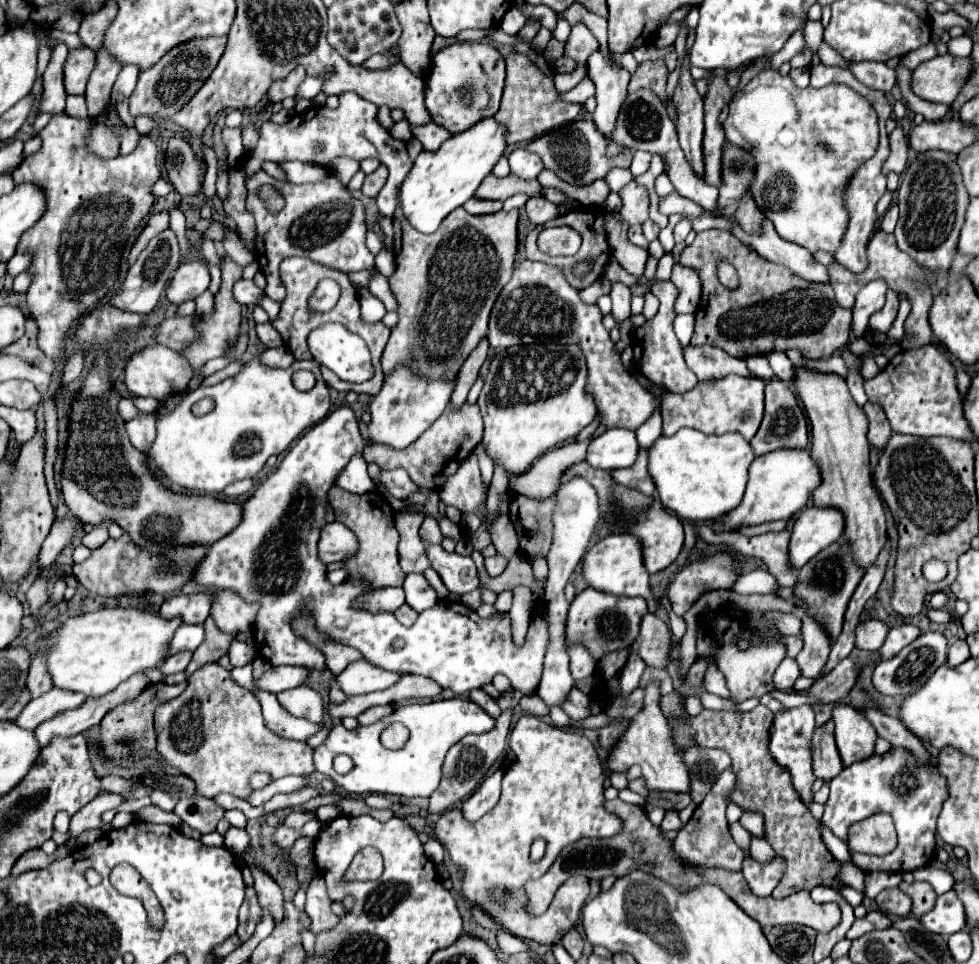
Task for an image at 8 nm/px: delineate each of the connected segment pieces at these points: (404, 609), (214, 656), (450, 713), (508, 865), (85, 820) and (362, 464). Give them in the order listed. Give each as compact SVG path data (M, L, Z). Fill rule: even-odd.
M404 604L404 606L400 606L400 608L394 612L394 616L398 618L400 624L404 624L404 626L412 626L412 624L416 622L416 618L418 618L418 612L412 610L408 604Z
M208 618L208 620L204 622L204 630L206 630L206 638L204 638L204 642L196 648L196 652L194 652L194 656L192 656L192 662L190 662L190 666L188 666L188 674L196 672L196 670L198 670L200 666L204 666L204 664L218 662L218 660L226 654L228 644L234 640L234 636L220 632L220 630L216 628L216 624L214 624L212 618Z
M466 696L426 704L404 704L398 706L394 714L372 726L360 726L356 730L346 730L342 724L332 726L324 744L314 750L314 766L350 794L396 794L406 798L430 796L440 784L440 768L448 748L464 736L488 732L492 726L494 718ZM394 722L402 722L410 730L410 738L402 750L388 750L380 744L380 732ZM338 754L348 754L354 760L354 768L346 776L332 768Z
M522 716L514 724L514 730L510 732L508 744L510 744L510 750L514 752L514 760L504 772L502 794L500 794L498 804L488 814L484 814L478 822L472 822L472 824L464 820L460 810L452 810L440 816L434 828L434 836L444 844L452 862L464 872L462 894L472 906L482 908L488 916L496 920L496 924L502 930L510 932L512 936L528 938L538 944L556 944L560 942L566 930L576 926L580 918L580 910L588 898L588 880L586 878L566 880L558 888L544 916L530 916L524 910L526 908L524 884L528 880L540 878L548 870L548 866L556 860L556 856L560 854L564 846L578 842L580 838L608 838L612 834L618 834L622 830L622 820L604 808L606 774L592 742L586 736L578 732L564 732L562 728L546 724L536 716ZM538 836L542 836L548 842L548 848L546 848L546 854L538 862L534 862L530 860L530 844ZM506 902L514 902L514 908L506 908Z
M102 794L102 796L96 796L92 802L88 802L76 816L72 816L70 820L70 842L76 840L78 834L82 834L86 828L93 828L102 831L108 831L111 827L105 826L102 822L102 814L110 808L118 808L124 800L124 796L120 794Z
M354 454L354 458L350 460L350 464L346 466L336 484L354 494L366 494L376 488L376 484L370 480L366 472L366 460L362 458L362 454Z

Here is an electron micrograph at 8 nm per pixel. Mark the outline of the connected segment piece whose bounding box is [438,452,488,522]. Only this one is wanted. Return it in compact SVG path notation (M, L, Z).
M474 452L438 488L438 494L446 506L456 506L460 512L476 512L484 522L484 502L488 496L488 486L484 486L480 478L478 458Z

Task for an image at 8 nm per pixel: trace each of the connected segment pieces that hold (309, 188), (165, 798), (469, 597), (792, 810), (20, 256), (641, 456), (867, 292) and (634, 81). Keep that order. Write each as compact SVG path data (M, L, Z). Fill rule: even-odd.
M264 170L252 174L246 178L246 208L256 220L256 234L258 240L262 240L262 250L256 250L256 260L260 264L260 270L266 276L266 288L264 292L276 300L284 300L284 288L282 284L276 284L276 272L278 264L286 256L306 256L312 262L324 264L328 268L340 270L340 272L358 272L368 270L374 266L374 256L366 248L366 212L360 198L354 198L350 190L338 180L334 172L328 172L328 176L314 184L290 184L282 182L278 178L268 176ZM262 184L272 184L280 190L280 194L286 200L286 206L278 214L266 214L266 206L260 198L256 198L256 188Z
M154 790L150 798L152 798L152 804L154 804L154 806L158 806L158 808L162 808L162 810L166 810L166 812L174 810L174 806L176 806L176 800L170 802L172 796L166 794L166 792L160 792L160 790Z
M480 584L478 588L474 590L474 592L470 592L470 594L464 594L464 596L462 596L462 602L464 602L468 608L476 610L476 608L478 608L482 603L481 591L484 588L485 587Z
M756 706L750 712L712 712L704 710L698 716L686 714L684 718L670 716L670 730L674 746L684 752L690 746L702 748L722 748L732 758L732 772L736 774L734 790L728 800L736 802L742 810L760 812L764 816L766 840L774 848L780 858L786 862L784 878L774 888L774 898L786 898L798 890L812 890L818 884L824 886L844 886L840 882L838 872L840 864L834 860L830 850L826 848L820 836L820 822L808 812L808 808L800 802L796 794L790 774L782 770L776 762L772 762L768 752L768 738L774 714L766 706Z
M30 250L16 252L16 254L8 260L8 272L10 272L12 276L20 274L22 270L26 270L26 268L28 268L28 262L30 262L30 260L32 260L32 252L30 252Z
M640 450L638 452L638 458L632 466L628 468L620 468L620 470L612 470L612 478L626 486L626 488L632 488L632 490L638 490L646 496L654 496L656 494L656 488L654 488L654 482L646 470L648 466L648 452L646 450Z
M872 280L856 294L856 304L852 308L852 334L854 334L854 338L864 336L864 332L868 330L870 316L876 314L886 302L886 290L888 290L888 284L884 280Z
M662 60L642 62L638 66L638 70L631 75L628 92L637 91L640 88L650 88L652 92L658 94L658 98L666 106L666 80L668 80L668 68Z

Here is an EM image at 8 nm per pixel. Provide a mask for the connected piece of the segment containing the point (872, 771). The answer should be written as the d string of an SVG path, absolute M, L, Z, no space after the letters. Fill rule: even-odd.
M892 748L886 754L878 756L872 754L866 760L860 760L848 768L844 768L832 782L830 782L830 798L824 804L822 824L832 830L838 838L848 838L848 828L854 822L860 822L868 816L886 812L892 816L896 832L898 832L898 846L886 856L872 856L872 854L852 854L854 862L860 870L872 872L912 872L916 868L928 866L934 860L934 846L936 846L936 818L940 814L942 802L946 800L946 780L938 774L938 770L928 764L922 764L902 748Z

